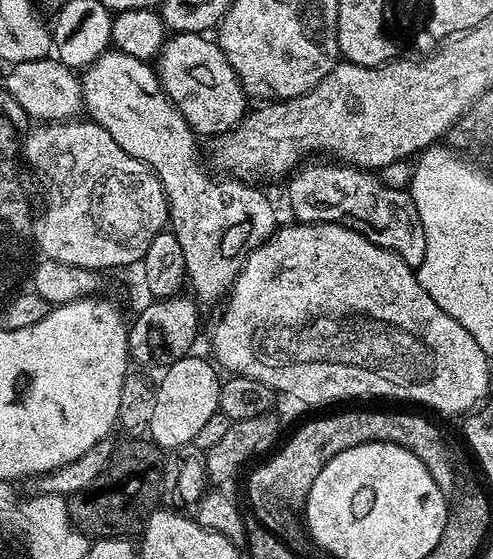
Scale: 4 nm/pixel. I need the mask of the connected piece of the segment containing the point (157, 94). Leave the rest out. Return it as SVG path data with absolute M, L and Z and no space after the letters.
M114 48L108 49L106 54L82 71L83 105L86 113L91 113L88 114L90 121L105 128L105 132L109 132L109 136L113 136L113 140L117 140L117 144L121 144L121 148L129 152L129 156L150 166L161 180L161 188L167 197L169 229L181 243L181 252L185 252L189 286L195 290L208 290L211 294L226 295L239 275L243 259L275 233L275 210L261 191L251 187L254 185L243 180L222 182L219 178L211 178L210 172L199 159L195 131L181 116L179 109L167 99L158 73L147 66L150 65L144 59L122 54Z

